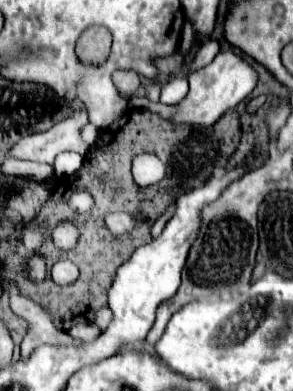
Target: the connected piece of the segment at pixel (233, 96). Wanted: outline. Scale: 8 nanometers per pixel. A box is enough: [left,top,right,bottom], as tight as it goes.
[130,50,258,126]

